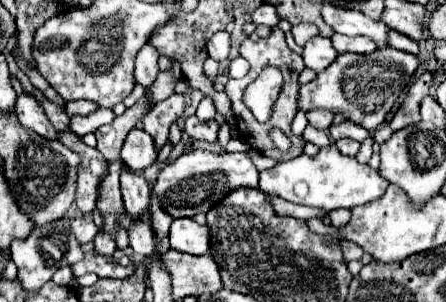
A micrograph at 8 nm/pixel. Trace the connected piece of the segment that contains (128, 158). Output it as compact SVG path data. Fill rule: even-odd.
M135 127L125 137L119 159L129 171L137 173L157 161L157 147L153 145L153 139L143 129Z

